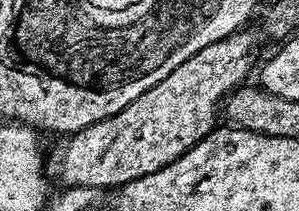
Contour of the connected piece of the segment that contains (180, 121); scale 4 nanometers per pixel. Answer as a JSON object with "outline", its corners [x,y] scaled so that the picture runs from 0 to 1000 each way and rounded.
{"outline":[[[806,133],[786,161],[756,171],[716,209],[689,209],[676,246],[649,246],[635,284],[595,303],[555,379],[528,379],[515,417],[475,436],[462,474],[421,493],[408,531],[368,550],[355,569],[328,569],[328,588],[301,588],[301,607],[274,607],[258,635],[237,640],[227,673],[187,735],[171,735],[167,768],[187,782],[187,844],[217,886],[288,882],[311,910],[348,900],[358,882],[398,891],[435,853],[462,853],[462,834],[502,834],[502,815],[528,815],[528,796],[555,796],[595,739],[635,720],[662,664],[676,664],[729,592],[729,545],[742,488],[796,408],[833,384],[829,346],[843,332],[843,251],[856,237],[856,180],[839,137]]]}

